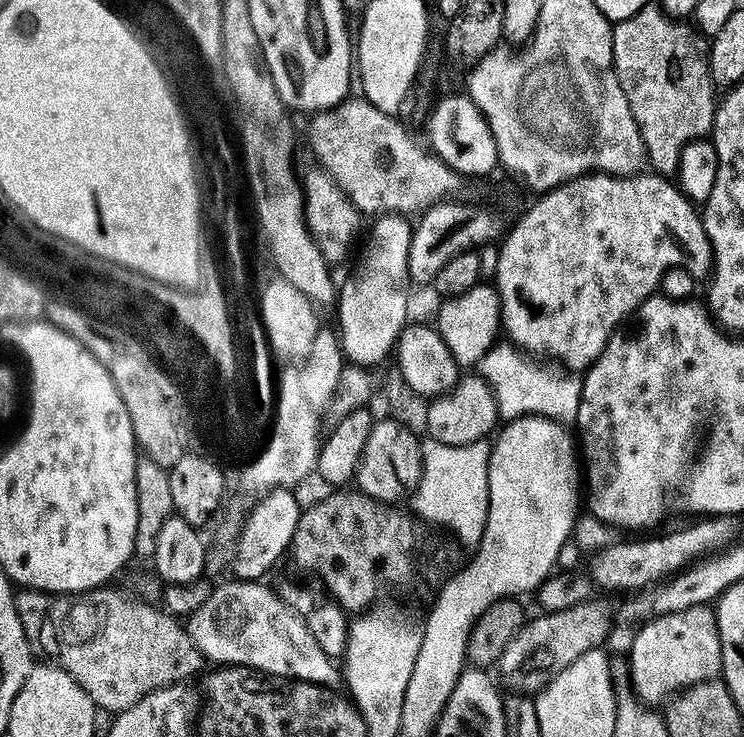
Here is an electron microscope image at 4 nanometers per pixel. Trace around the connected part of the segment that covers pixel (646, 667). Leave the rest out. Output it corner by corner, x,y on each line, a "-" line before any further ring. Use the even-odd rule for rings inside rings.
709,605
690,606
686,610
652,618
641,623
639,628
640,633
632,640
632,653
627,653
626,659
632,687
642,694
645,701
664,702
669,699
670,692
656,688
656,671
664,672
672,690
689,688
691,684
713,679
721,671
722,646
718,622
715,611

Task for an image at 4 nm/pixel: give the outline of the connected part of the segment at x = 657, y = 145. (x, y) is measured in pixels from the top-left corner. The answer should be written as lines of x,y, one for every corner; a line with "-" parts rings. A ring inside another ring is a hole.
650,2
646,6
642,6
642,10
630,14
630,18
618,20
612,24
612,68
616,72
618,86
622,86
622,94
626,94
626,102
630,102
630,114
634,114
634,122
642,134
644,155
650,168
652,164
651,171
653,173
669,178
675,177
676,171
678,170
678,160
682,158
684,147
695,140
705,139
712,131
712,123
716,117
718,89
712,83
712,75
710,74
710,66
708,65
708,45
709,41
687,19
668,15
663,7
656,2

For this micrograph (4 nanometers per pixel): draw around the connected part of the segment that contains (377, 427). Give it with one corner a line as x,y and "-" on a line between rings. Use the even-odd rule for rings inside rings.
391,418
391,420
377,419
370,430
370,438
366,438
366,450
362,450
360,464
356,467
355,487
383,504
395,505
400,502
404,495
405,499
409,494
415,492
418,482
422,478
424,459
420,449
421,443
421,437
407,425
401,423
400,420
396,418

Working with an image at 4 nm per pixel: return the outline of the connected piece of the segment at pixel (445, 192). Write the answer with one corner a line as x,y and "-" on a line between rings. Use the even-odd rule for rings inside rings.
345,98
341,104
336,104
325,112
317,112
309,119
312,121
308,124
308,144
316,155
315,163
332,175
336,185
352,199
352,205
361,214
368,214
368,212
420,214
433,202
461,195
460,187
466,184
465,177
443,164
436,157
436,153
425,147
423,143
420,145
399,124
399,119
395,115
383,113
365,98
352,99

